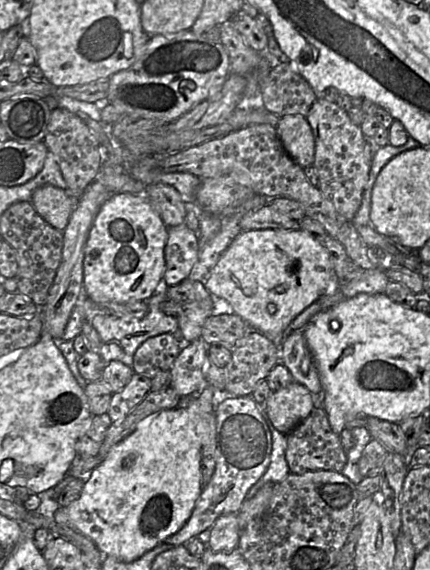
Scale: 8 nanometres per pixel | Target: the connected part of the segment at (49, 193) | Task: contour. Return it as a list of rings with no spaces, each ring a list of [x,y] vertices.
[[[46,184],[33,192],[30,202],[45,221],[54,228],[64,231],[75,207],[76,199],[65,189]]]

